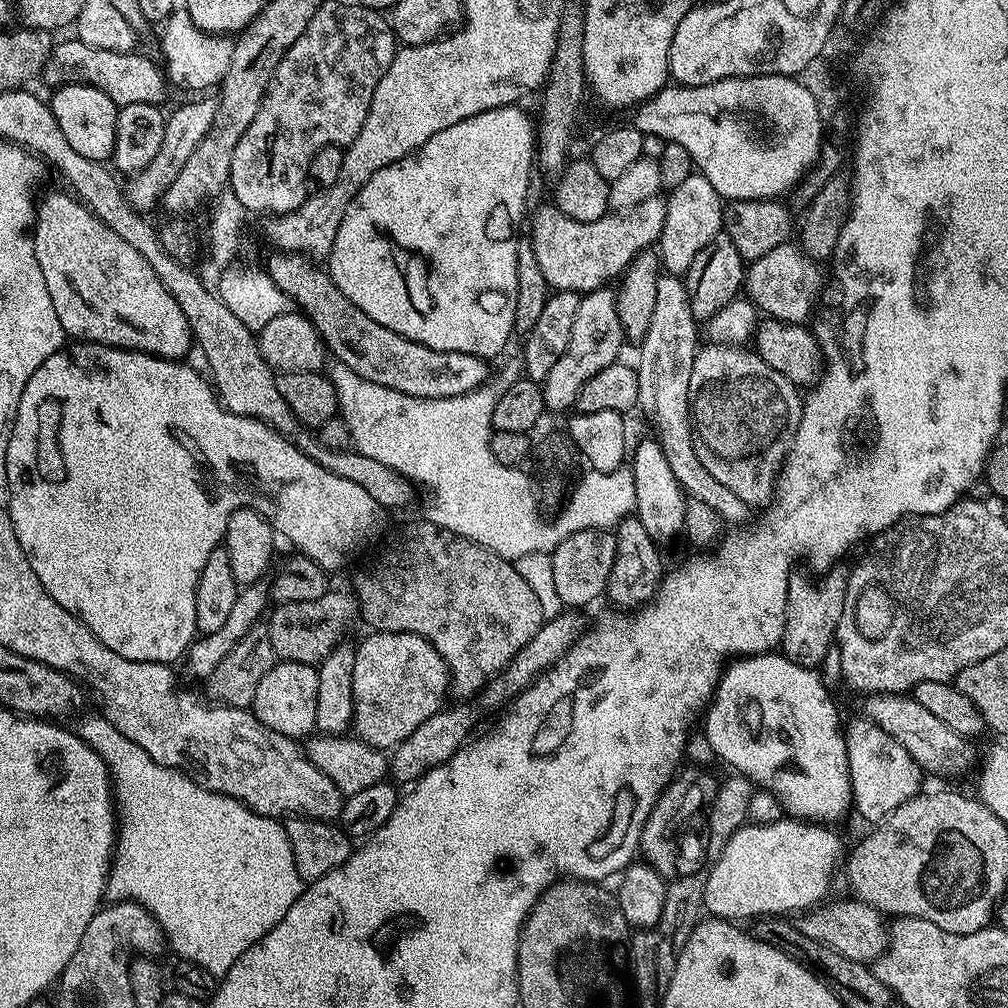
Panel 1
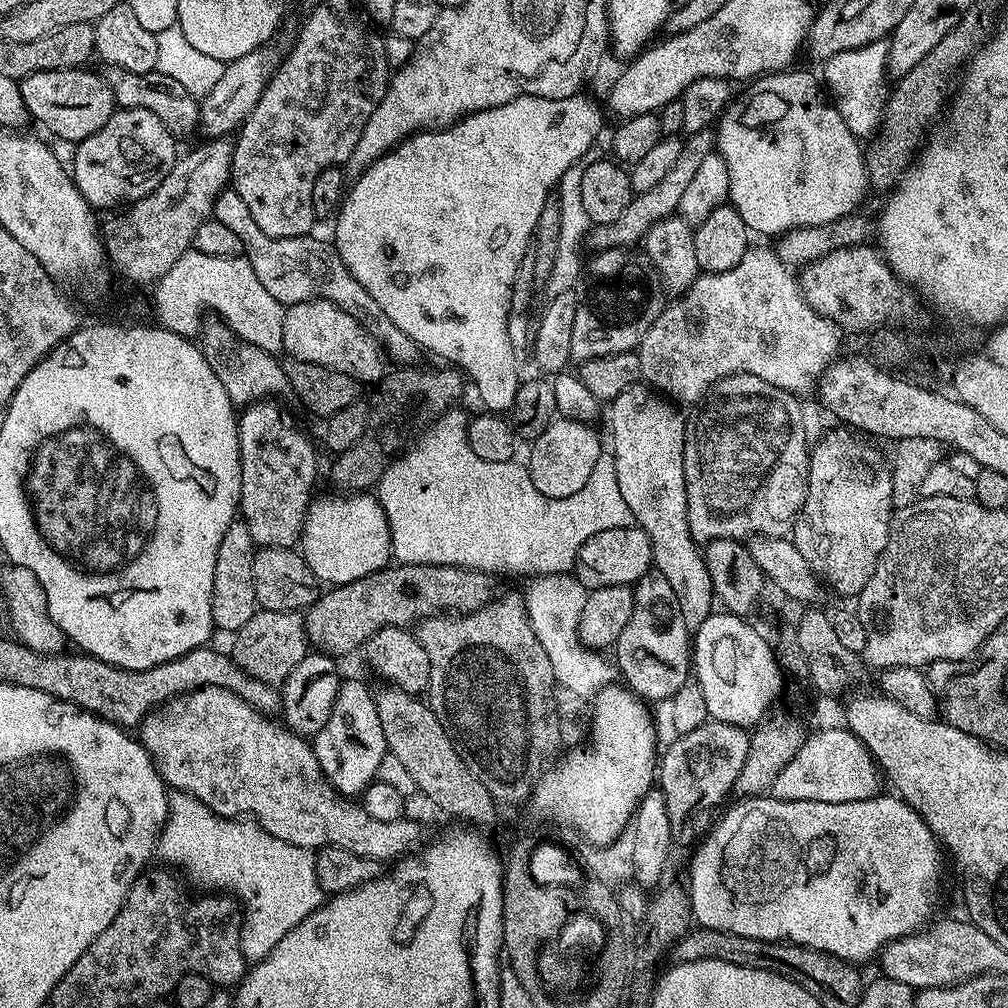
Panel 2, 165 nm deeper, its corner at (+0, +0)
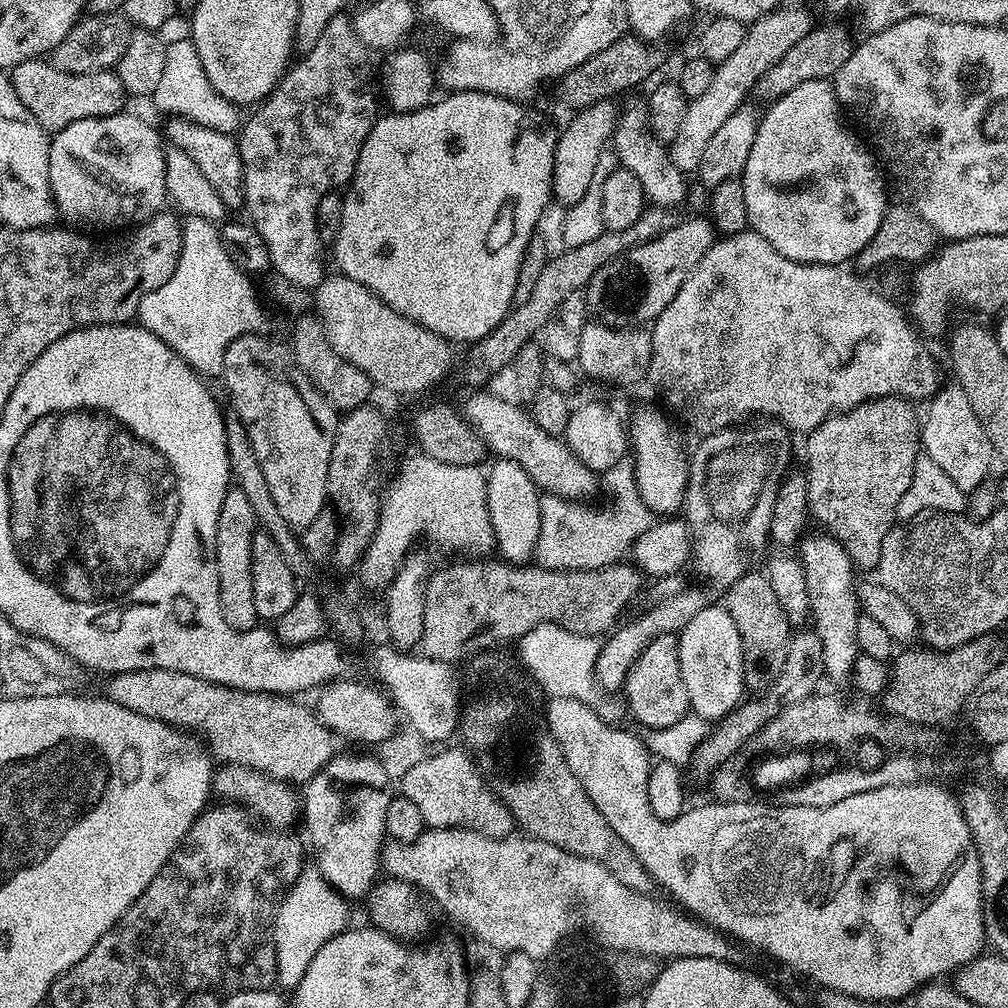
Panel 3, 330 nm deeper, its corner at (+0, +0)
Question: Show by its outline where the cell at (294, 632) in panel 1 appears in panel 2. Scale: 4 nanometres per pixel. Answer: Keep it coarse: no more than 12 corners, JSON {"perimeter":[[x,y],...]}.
{"perimeter":[[389,566],[332,586],[303,613],[313,649],[341,658],[378,630],[477,612],[491,575]]}

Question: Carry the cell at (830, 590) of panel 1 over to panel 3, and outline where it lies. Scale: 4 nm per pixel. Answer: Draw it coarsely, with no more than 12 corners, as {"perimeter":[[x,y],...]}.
{"perimeter":[[880,396],[808,440],[808,510],[875,569],[922,452]]}

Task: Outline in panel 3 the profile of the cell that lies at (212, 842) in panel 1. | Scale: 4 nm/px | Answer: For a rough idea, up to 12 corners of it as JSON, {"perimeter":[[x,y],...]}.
{"perimeter":[[315,866],[272,922],[276,984],[297,988],[314,954],[349,927],[349,901]]}

